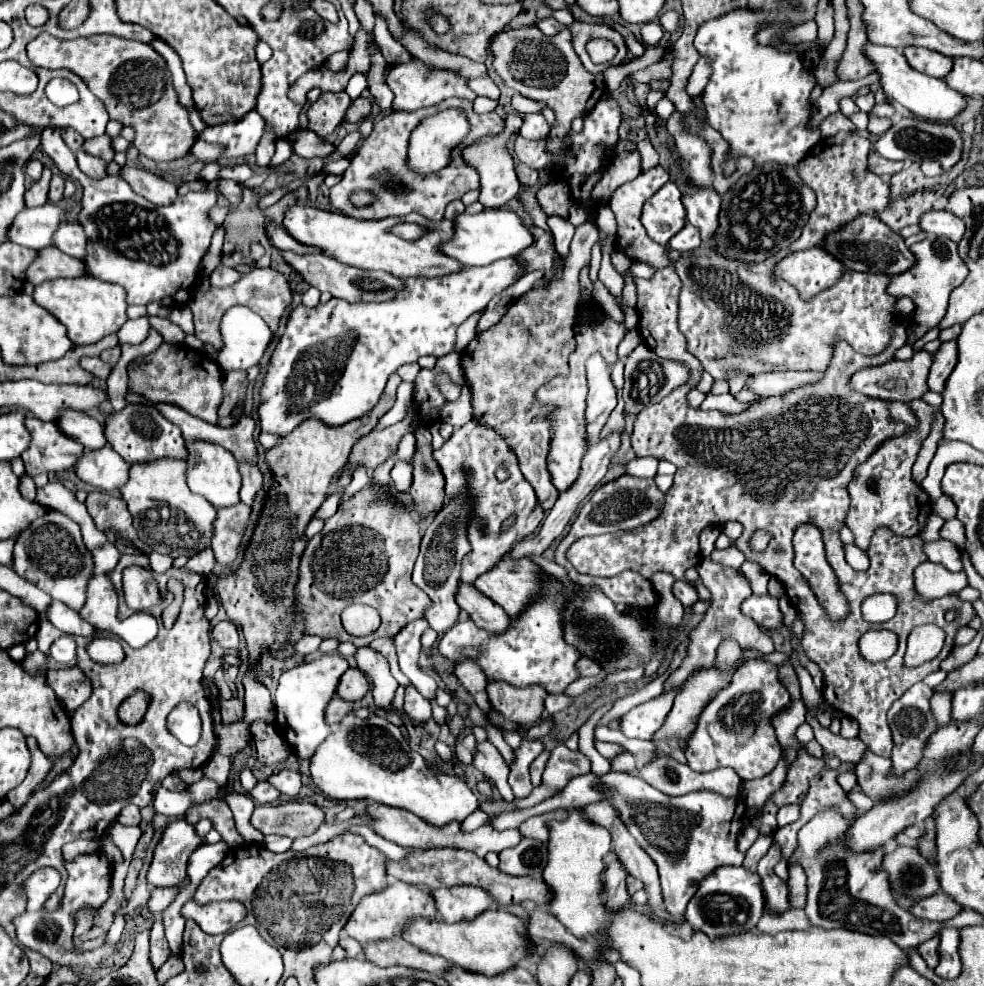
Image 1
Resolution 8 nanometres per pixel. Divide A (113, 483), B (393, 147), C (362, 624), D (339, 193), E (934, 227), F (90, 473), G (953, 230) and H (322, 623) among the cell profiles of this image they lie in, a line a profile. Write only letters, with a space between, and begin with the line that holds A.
A F
B D
C
E G
H

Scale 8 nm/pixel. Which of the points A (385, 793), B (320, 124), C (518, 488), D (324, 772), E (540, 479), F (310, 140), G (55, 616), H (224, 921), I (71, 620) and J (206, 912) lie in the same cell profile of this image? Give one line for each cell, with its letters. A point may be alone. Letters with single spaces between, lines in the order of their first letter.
A D
B
C
E
F
G I
H J

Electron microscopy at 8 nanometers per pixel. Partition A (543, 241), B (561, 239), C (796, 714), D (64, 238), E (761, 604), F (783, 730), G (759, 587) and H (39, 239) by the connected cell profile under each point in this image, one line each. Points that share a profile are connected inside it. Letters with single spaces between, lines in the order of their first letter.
A
B
C F
D
E
G
H

